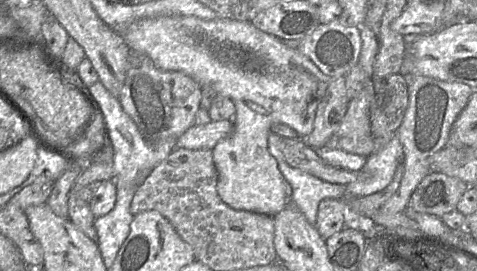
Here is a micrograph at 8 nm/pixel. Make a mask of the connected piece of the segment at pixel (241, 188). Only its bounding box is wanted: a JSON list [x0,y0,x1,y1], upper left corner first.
[121,16,331,217]

